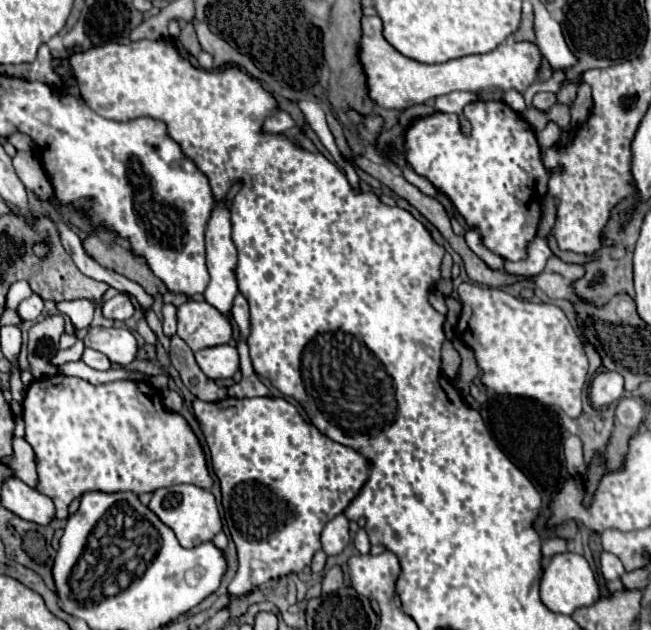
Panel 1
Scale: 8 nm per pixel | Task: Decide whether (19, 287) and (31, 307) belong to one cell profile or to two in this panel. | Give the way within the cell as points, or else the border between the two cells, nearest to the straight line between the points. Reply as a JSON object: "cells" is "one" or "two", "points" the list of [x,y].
{"cells":"two","points":[[17,311],[20,302],[22,302],[22,300],[25,300],[26,298],[29,298],[30,296],[33,296],[35,293]]}

